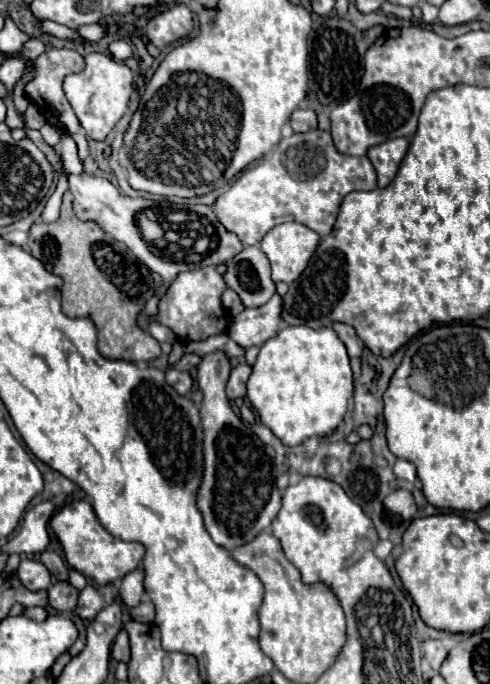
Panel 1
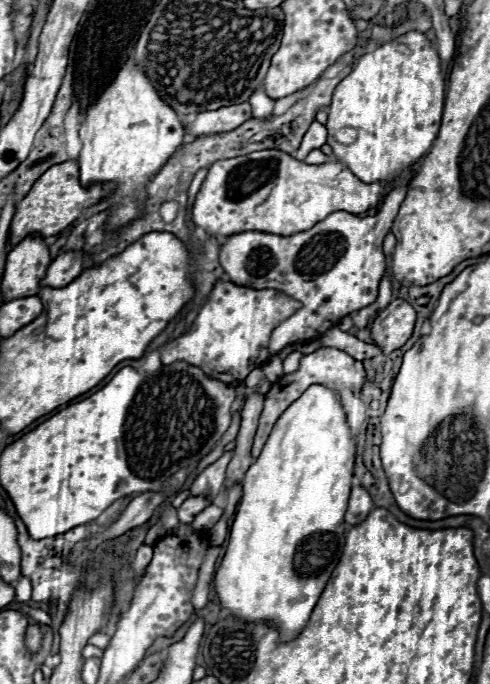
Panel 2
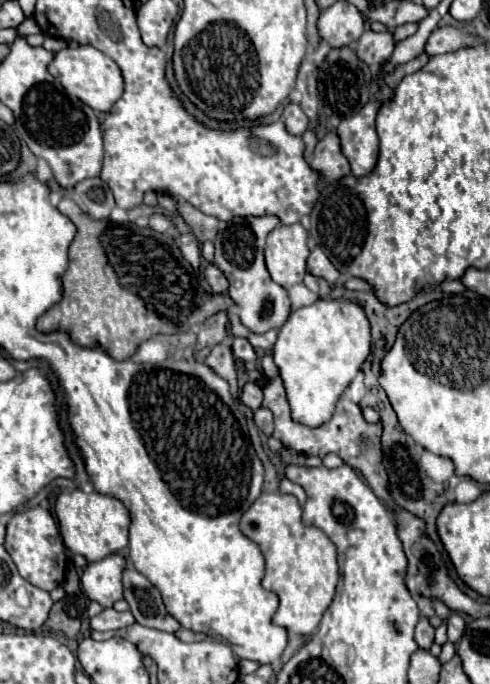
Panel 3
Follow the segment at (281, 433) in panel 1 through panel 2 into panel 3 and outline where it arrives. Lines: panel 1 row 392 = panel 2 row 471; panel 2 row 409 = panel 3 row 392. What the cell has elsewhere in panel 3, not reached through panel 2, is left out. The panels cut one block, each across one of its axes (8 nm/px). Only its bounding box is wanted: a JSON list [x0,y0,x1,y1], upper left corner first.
[274,298,370,426]

